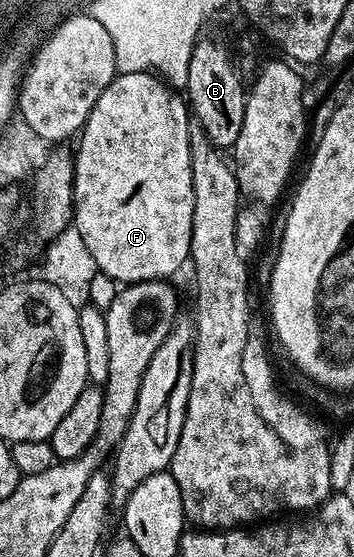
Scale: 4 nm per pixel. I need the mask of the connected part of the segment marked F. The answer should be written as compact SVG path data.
M151 71L146 72L120 72L110 82L110 86L106 86L106 90L102 90L102 94L98 98L98 102L94 102L94 110L90 110L88 120L84 124L82 131L79 133L80 149L76 148L74 152L75 168L73 170L73 202L75 204L74 225L82 234L82 239L86 244L90 255L94 258L97 269L105 272L108 277L116 281L117 285L137 284L138 282L146 282L147 280L168 280L179 270L180 267L187 265L190 260L192 250L192 219L194 218L194 186L192 185L192 171L190 170L190 138L188 137L188 125L190 123L190 108L186 103L185 97L179 91L173 90L159 75L153 74Z

